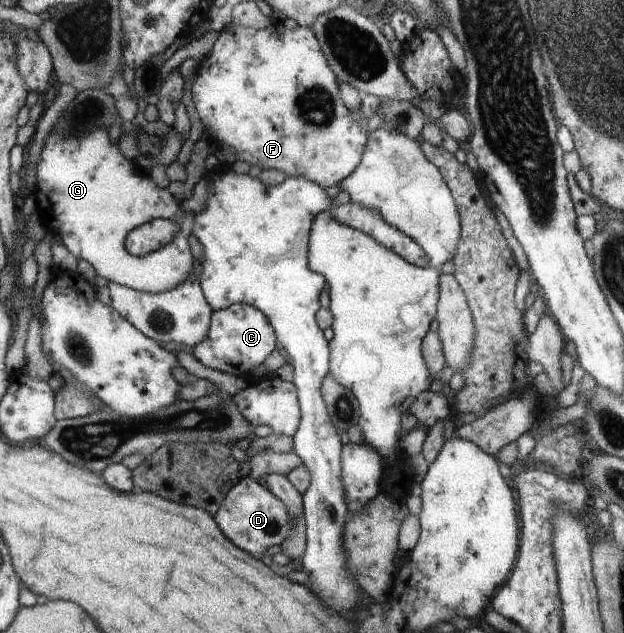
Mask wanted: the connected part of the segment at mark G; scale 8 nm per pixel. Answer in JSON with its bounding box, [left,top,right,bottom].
[33,130,195,294]

